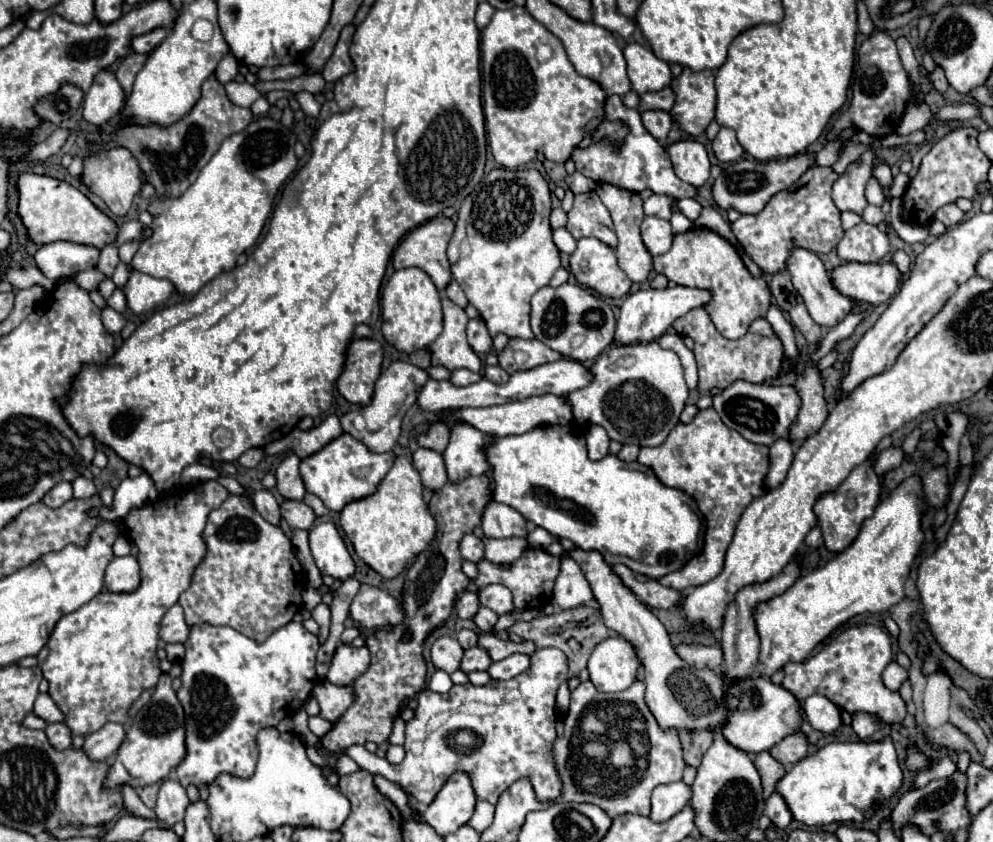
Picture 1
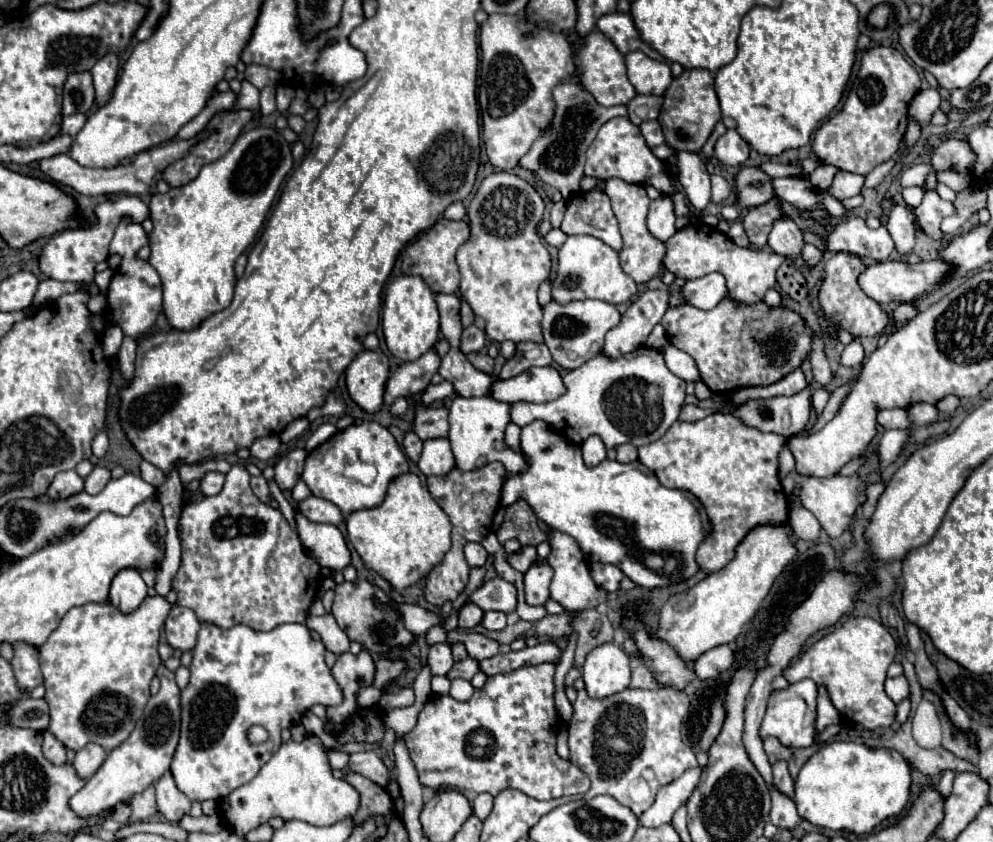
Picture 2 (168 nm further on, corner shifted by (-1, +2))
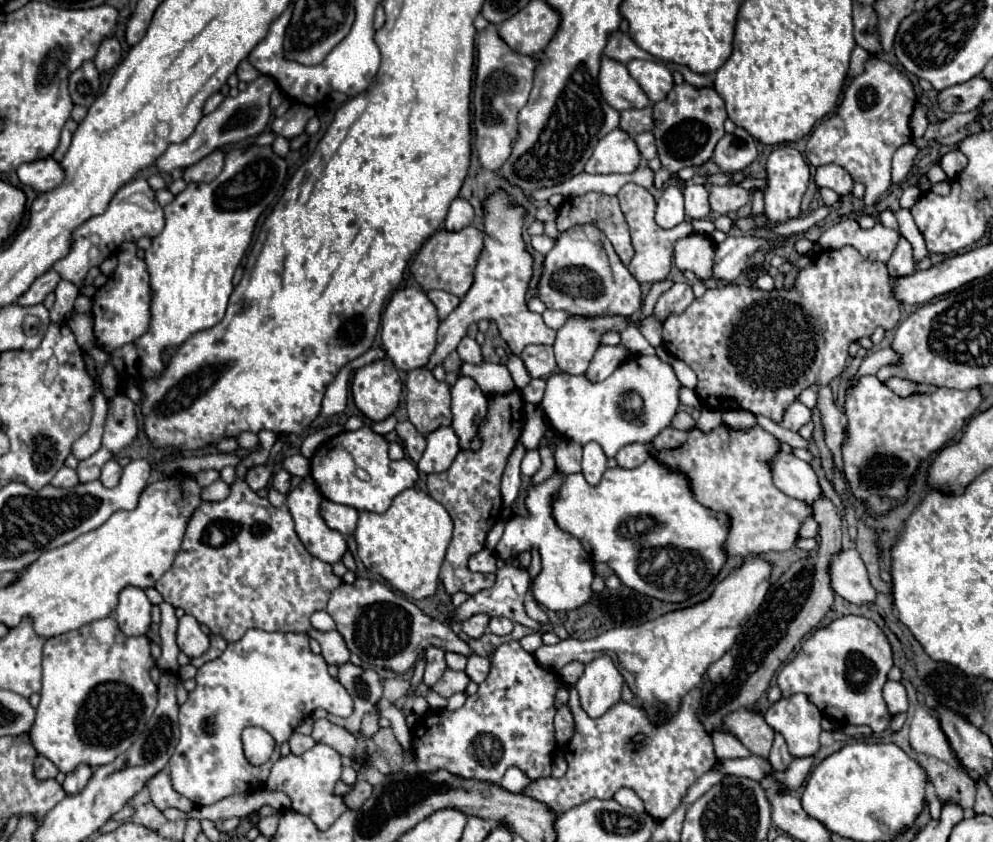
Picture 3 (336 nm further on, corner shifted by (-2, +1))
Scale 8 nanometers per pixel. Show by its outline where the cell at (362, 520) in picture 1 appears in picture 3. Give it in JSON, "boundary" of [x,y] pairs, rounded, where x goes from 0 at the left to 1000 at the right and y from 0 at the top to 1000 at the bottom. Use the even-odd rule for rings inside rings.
{"boundary":[[[410,581],[398,590],[388,609],[366,607],[358,628],[360,659],[372,678],[382,681],[392,695],[414,711],[428,711],[440,704],[442,676],[454,643],[456,619],[448,602],[436,590]]]}

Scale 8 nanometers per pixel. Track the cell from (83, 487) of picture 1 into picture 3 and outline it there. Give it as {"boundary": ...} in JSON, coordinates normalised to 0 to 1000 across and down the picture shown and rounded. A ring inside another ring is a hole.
{"boundary":[[[112,545],[110,550],[106,550],[106,555],[102,559],[102,574],[106,578],[116,578],[122,569],[122,559],[124,559],[124,555],[116,545]]]}

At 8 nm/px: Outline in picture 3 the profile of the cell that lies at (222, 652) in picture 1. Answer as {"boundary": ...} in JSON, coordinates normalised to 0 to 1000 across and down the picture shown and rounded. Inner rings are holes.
{"boundary":[[[251,747],[251,749],[245,754],[245,759],[237,761],[237,764],[231,764],[229,771],[225,773],[225,778],[223,778],[221,783],[206,787],[206,790],[198,797],[198,804],[196,804],[196,806],[198,806],[196,821],[192,821],[190,828],[188,828],[188,833],[180,840],[182,878],[180,878],[180,882],[178,882],[178,887],[176,887],[176,894],[174,894],[174,899],[172,899],[174,906],[170,904],[170,920],[172,920],[172,911],[174,911],[174,937],[176,937],[178,942],[186,944],[188,949],[192,949],[198,958],[215,956],[215,954],[223,951],[225,947],[231,947],[231,944],[237,944],[237,942],[247,942],[247,939],[261,939],[261,937],[265,937],[267,925],[271,923],[273,909],[281,901],[281,887],[293,875],[293,871],[297,868],[297,863],[299,863],[307,852],[311,852],[319,840],[325,840],[325,842],[331,844],[333,849],[341,849],[341,852],[351,852],[351,849],[355,847],[355,833],[351,830],[351,823],[347,821],[347,816],[343,816],[343,811],[341,811],[339,806],[331,804],[327,783],[325,783],[323,778],[315,778],[315,776],[313,776],[313,771],[311,771],[311,754],[309,754],[309,752],[269,752],[269,749],[263,749],[263,747]],[[253,861],[265,863],[265,866],[271,868],[271,871],[277,875],[277,880],[279,880],[279,887],[277,887],[275,899],[273,899],[267,909],[261,909],[261,911],[255,911],[255,909],[251,909],[251,906],[247,904],[245,887],[243,887],[243,868],[245,868],[247,863],[253,863]]]}

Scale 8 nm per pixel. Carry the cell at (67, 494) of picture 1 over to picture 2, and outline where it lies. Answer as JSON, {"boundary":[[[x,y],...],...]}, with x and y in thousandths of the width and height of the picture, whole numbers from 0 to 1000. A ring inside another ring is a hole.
{"boundary":[[[66,558],[66,561],[56,563],[56,568],[54,568],[54,572],[50,575],[46,589],[48,589],[50,594],[70,591],[73,587],[83,584],[83,575],[85,575],[85,570],[83,570],[75,558]]]}

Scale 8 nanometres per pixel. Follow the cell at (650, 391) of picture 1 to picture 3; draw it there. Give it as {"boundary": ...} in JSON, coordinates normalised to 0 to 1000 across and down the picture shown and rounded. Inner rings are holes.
{"boundary":[[[637,422],[629,431],[625,431],[617,445],[613,445],[605,455],[591,452],[589,445],[571,445],[571,443],[557,443],[551,450],[549,471],[545,476],[545,486],[555,505],[555,510],[565,517],[567,521],[575,521],[583,529],[589,529],[593,524],[599,524],[607,531],[607,538],[611,543],[619,543],[621,536],[633,526],[654,526],[660,521],[670,507],[674,507],[678,493],[684,483],[684,460],[678,438],[674,431],[668,431],[662,422],[650,424],[650,422]]]}

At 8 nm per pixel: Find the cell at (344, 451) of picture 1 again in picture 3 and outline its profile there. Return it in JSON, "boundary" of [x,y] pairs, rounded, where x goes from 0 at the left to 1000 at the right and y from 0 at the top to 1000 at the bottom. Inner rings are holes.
{"boundary":[[[374,507],[345,512],[335,521],[327,524],[313,543],[313,564],[329,593],[358,602],[360,607],[376,607],[376,609],[388,609],[394,602],[396,593],[404,583],[416,578],[422,567],[420,555],[412,545],[404,548],[392,545],[388,519],[376,514]]]}

